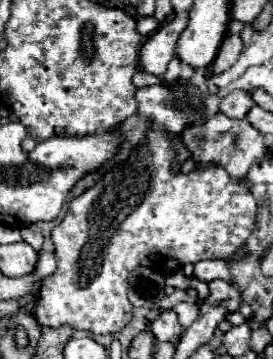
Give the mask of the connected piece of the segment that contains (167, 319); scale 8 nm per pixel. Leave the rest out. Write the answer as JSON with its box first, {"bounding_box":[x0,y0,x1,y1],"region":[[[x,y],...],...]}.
{"bounding_box":[151,310,183,342],"region":[[[173,310],[163,312],[155,322],[151,322],[151,328],[155,332],[155,338],[161,342],[173,342],[179,340],[183,334],[183,328],[179,324],[179,318]]]}

